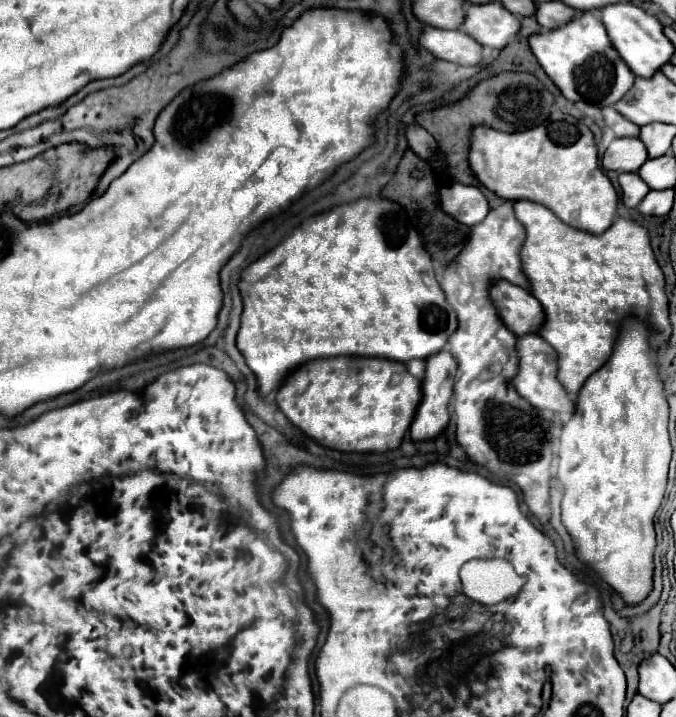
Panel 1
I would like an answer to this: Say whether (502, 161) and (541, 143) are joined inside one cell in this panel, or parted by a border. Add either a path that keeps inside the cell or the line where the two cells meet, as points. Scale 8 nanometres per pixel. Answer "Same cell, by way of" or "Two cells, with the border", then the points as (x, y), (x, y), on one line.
Same cell, by way of (504, 159)

